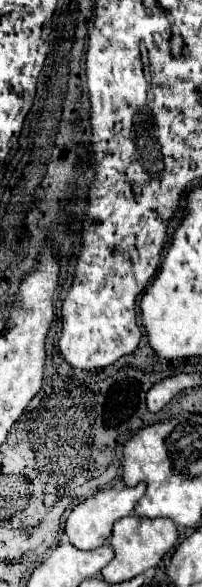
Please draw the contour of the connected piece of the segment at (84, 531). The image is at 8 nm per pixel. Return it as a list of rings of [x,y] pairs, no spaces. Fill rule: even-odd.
[[[138,484],[134,488],[108,488],[108,490],[100,490],[98,494],[94,494],[92,498],[80,502],[78,506],[72,508],[70,516],[66,518],[64,522],[64,534],[68,538],[68,542],[80,550],[94,550],[94,548],[100,548],[108,542],[110,538],[110,530],[112,530],[112,524],[116,520],[120,520],[122,516],[128,516],[132,514],[134,510],[134,504],[142,498],[142,494],[146,492],[144,488],[146,484]]]

